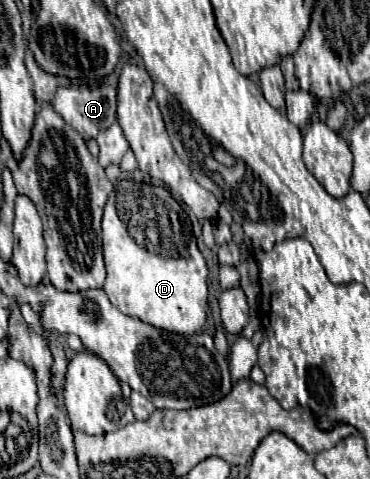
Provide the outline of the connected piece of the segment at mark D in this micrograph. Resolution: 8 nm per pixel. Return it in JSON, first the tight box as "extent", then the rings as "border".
{"extent":[101,181,209,335],"border":[[[117,181],[105,205],[101,239],[107,269],[103,291],[121,313],[181,335],[193,335],[203,329],[209,271],[197,249],[187,213],[167,189]]]}

